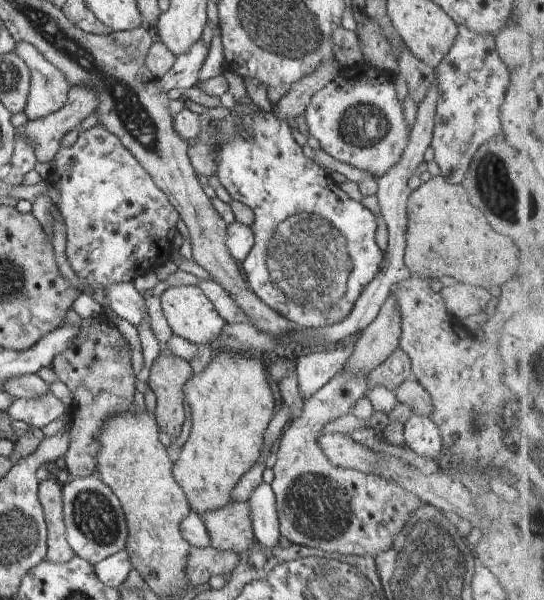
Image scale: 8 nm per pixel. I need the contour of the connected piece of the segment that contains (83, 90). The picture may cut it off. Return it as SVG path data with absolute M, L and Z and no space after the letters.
M80 83L80 85L72 85L70 87L66 104L55 113L48 115L42 119L29 120L19 128L16 128L17 137L26 137L28 143L34 147L34 155L36 160L40 163L48 163L55 159L56 153L61 149L60 141L62 137L69 131L75 130L80 123L90 117L98 107L98 97L94 93L92 87Z

